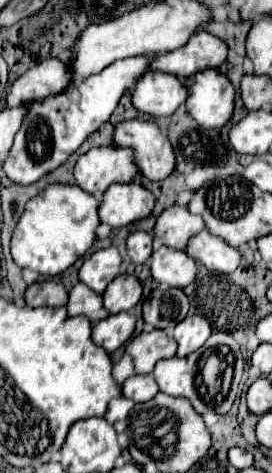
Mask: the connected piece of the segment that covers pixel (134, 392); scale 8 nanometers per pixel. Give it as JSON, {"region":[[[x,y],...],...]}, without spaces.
{"region":[[[133,375],[123,383],[123,395],[129,399],[135,399],[137,403],[149,401],[159,393],[159,387],[153,379],[153,375]]]}

